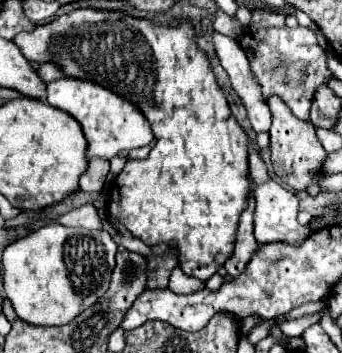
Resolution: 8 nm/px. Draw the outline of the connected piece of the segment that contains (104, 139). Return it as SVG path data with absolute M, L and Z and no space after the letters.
M61 78L47 86L45 100L47 104L69 112L81 124L83 134L87 138L87 152L85 152L87 160L91 158L111 160L119 152L129 152L133 148L147 146L153 140L153 132L141 110L97 84L75 80L75 78Z

